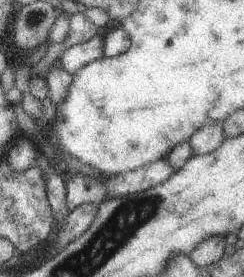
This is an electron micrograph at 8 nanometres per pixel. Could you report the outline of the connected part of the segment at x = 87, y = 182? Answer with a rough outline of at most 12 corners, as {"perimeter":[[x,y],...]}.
{"perimeter":[[72,174],[68,211],[108,199],[102,179]]}

